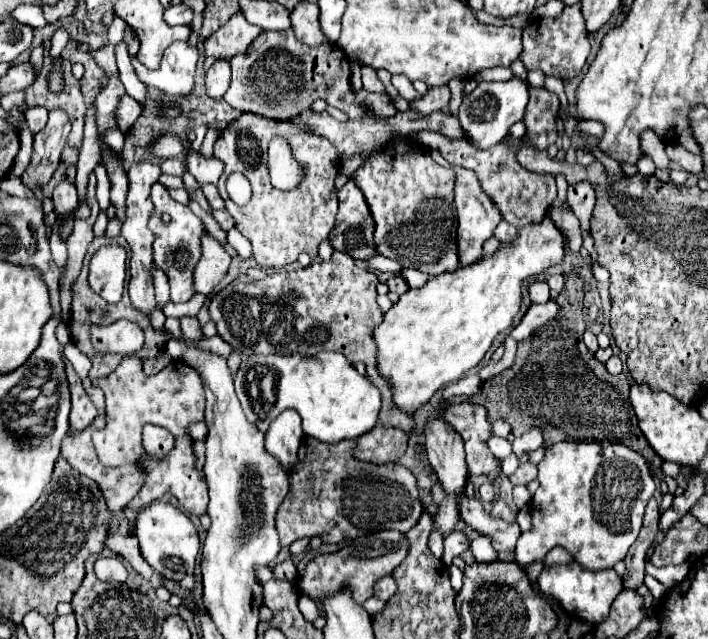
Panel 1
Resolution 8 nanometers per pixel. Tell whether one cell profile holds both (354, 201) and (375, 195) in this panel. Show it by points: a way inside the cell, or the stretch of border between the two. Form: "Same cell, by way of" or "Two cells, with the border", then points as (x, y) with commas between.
Two cells, with the border (350, 179), (362, 191), (374, 219), (373, 243), (377, 254)

